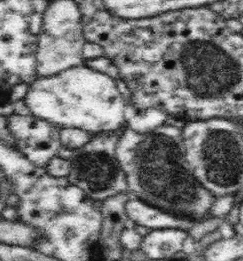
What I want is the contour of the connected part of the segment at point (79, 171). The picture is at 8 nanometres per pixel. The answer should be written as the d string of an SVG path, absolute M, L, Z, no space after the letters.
M127 121L122 122L120 128L116 128L112 132L98 132L98 134L92 135L84 146L72 150L72 157L69 158L72 166L67 178L71 183L82 187L82 190L85 190L90 198L100 201L108 196L130 194L127 179L117 158L117 142L126 127L128 127Z

